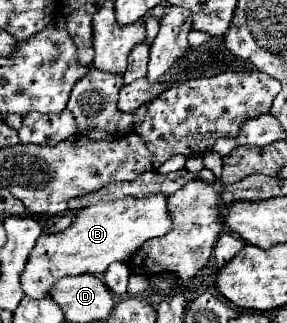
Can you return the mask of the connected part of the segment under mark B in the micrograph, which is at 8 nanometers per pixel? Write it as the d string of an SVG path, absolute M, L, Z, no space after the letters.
M154 194L146 200L124 196L114 202L98 202L76 212L74 222L58 234L42 234L22 272L22 288L30 298L46 298L50 288L66 276L102 274L116 260L130 258L146 240L170 232L170 216L166 210L166 196Z

